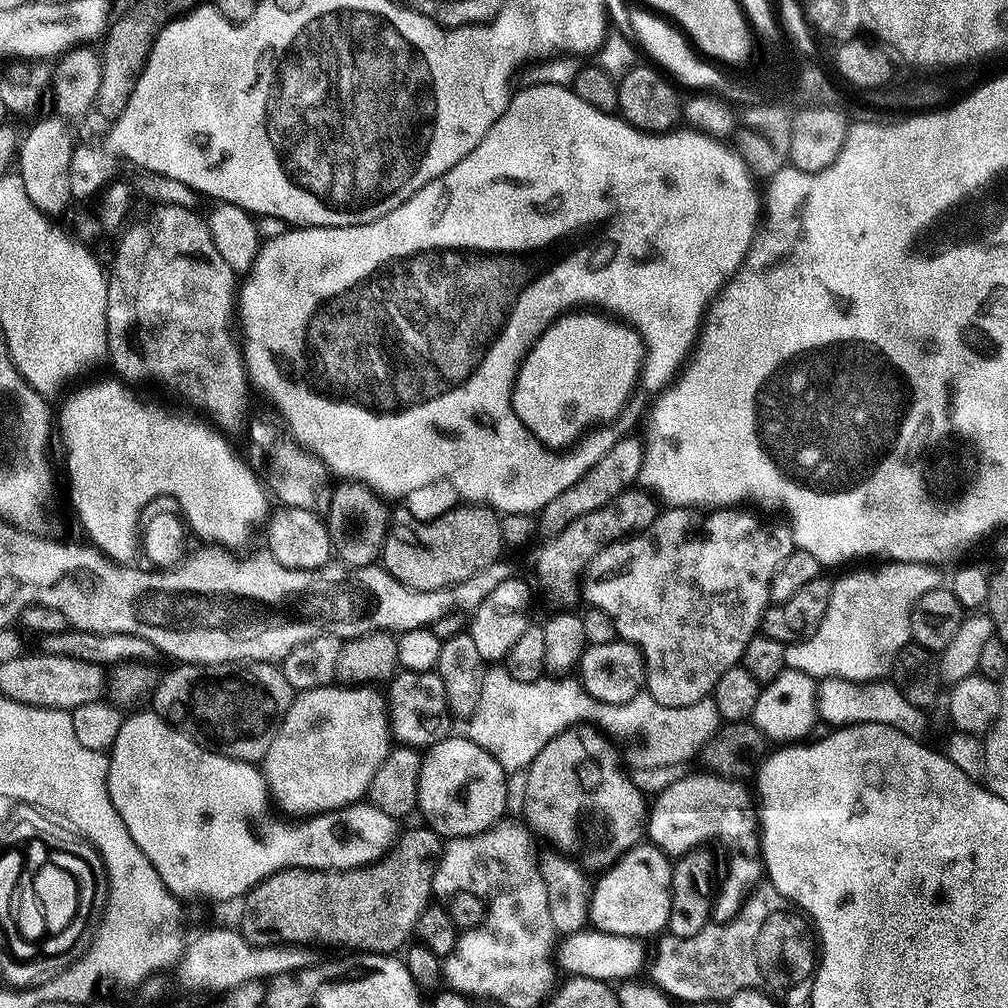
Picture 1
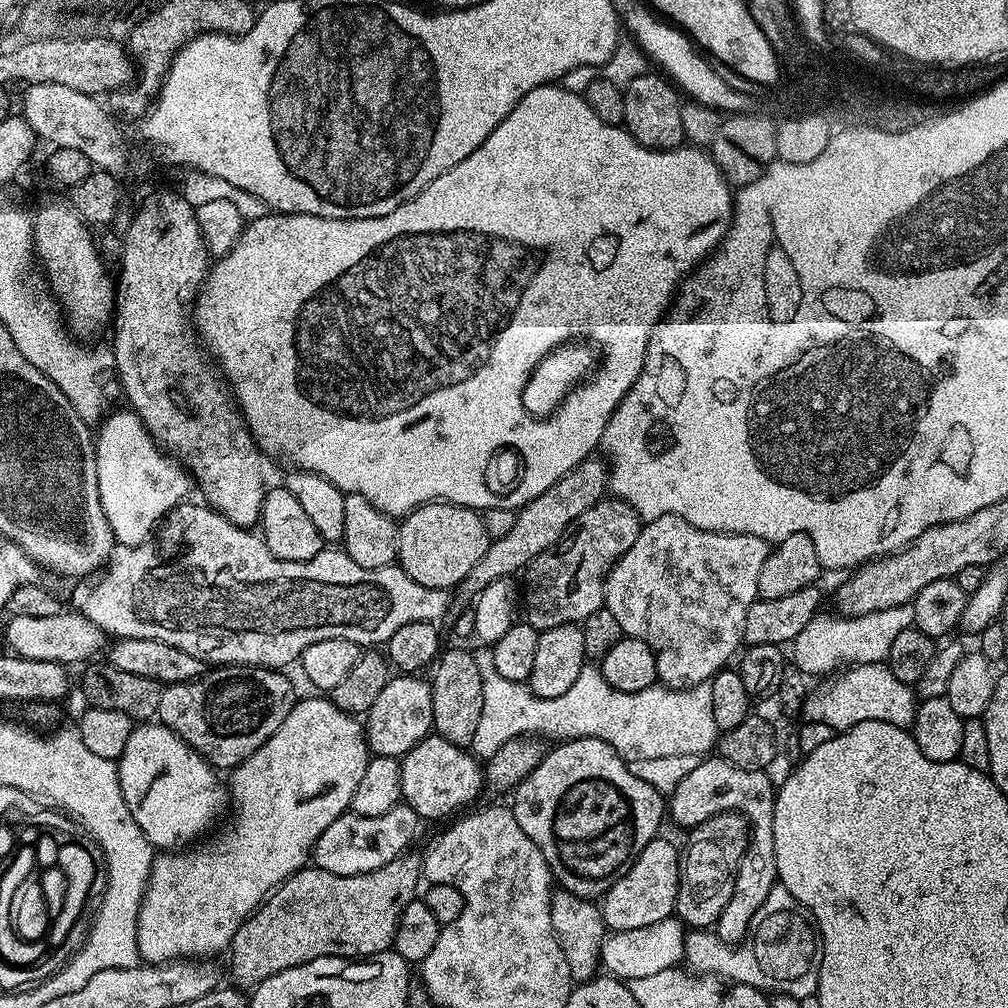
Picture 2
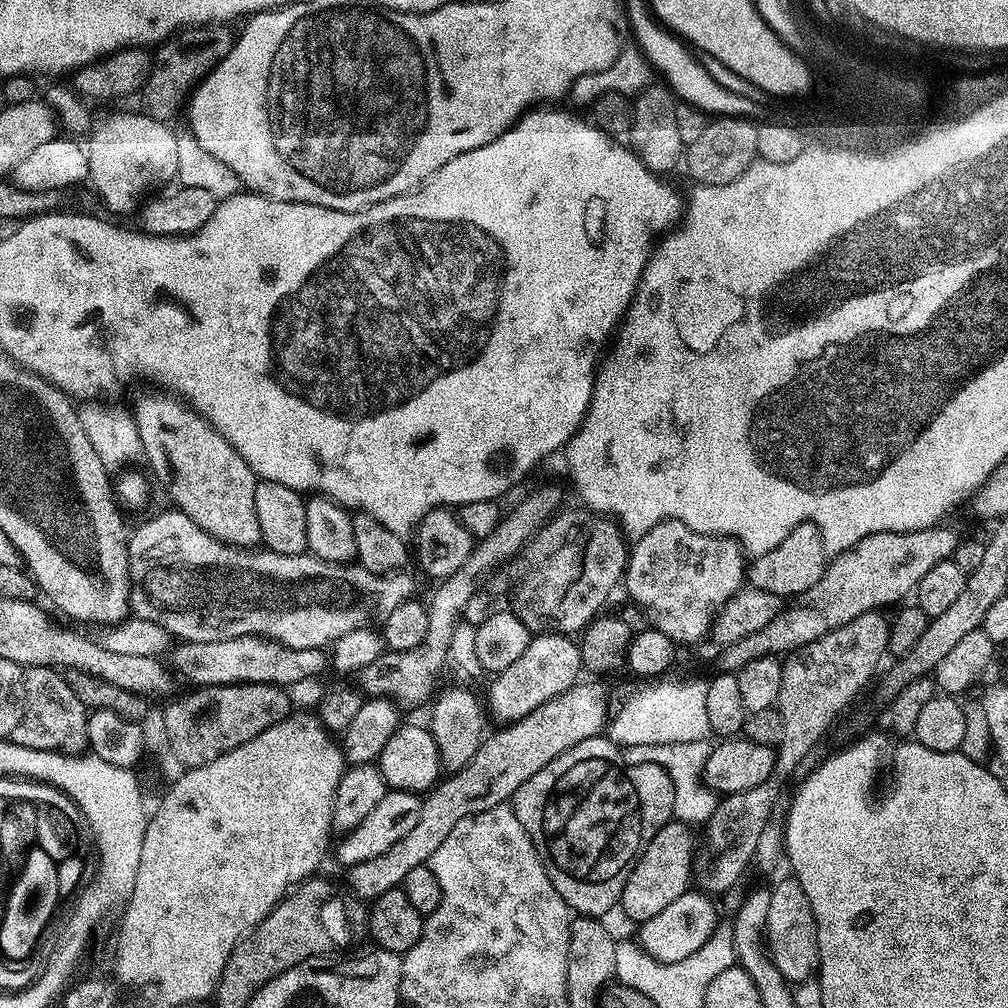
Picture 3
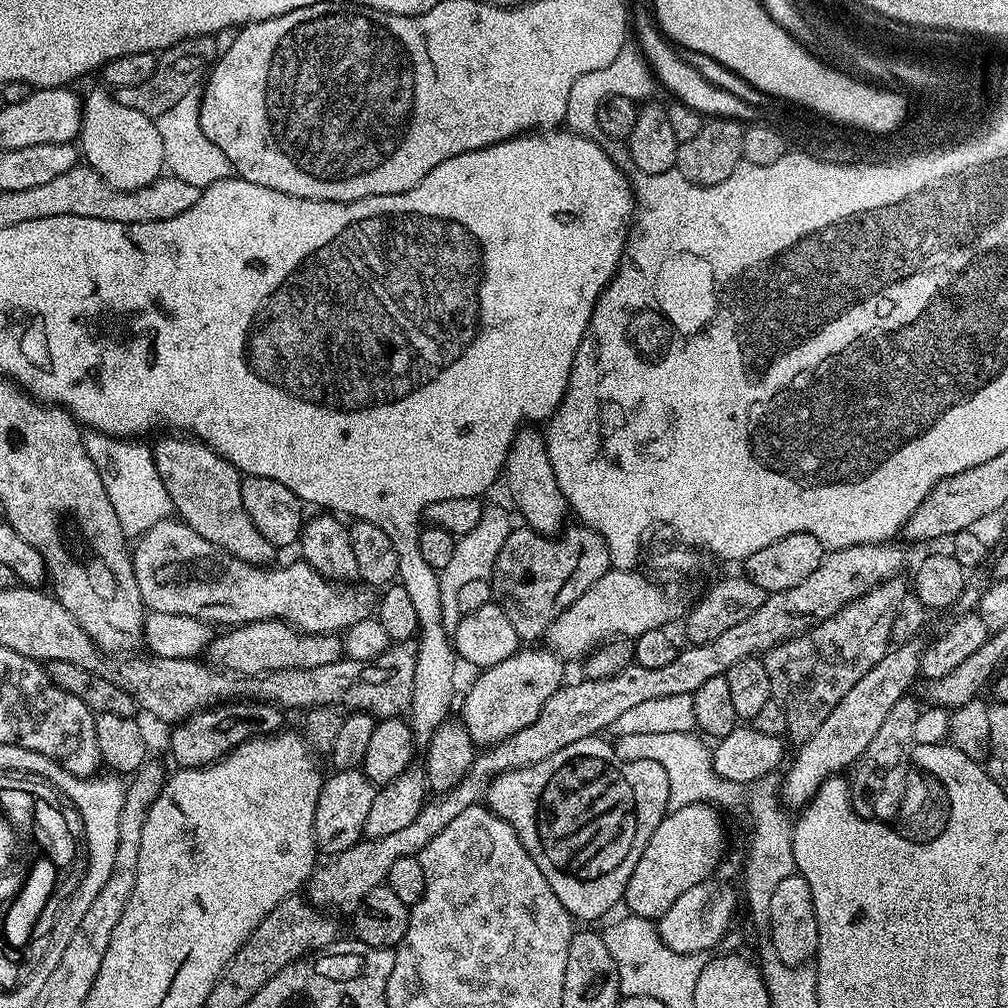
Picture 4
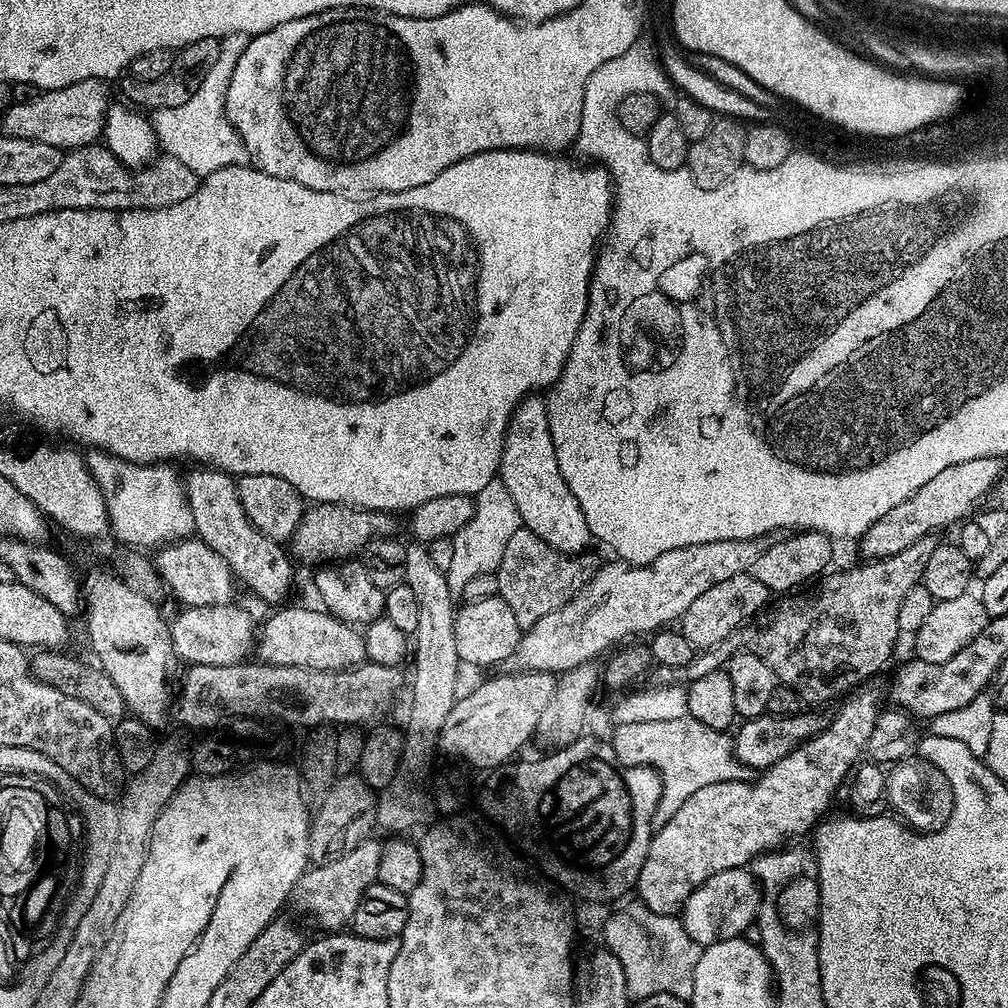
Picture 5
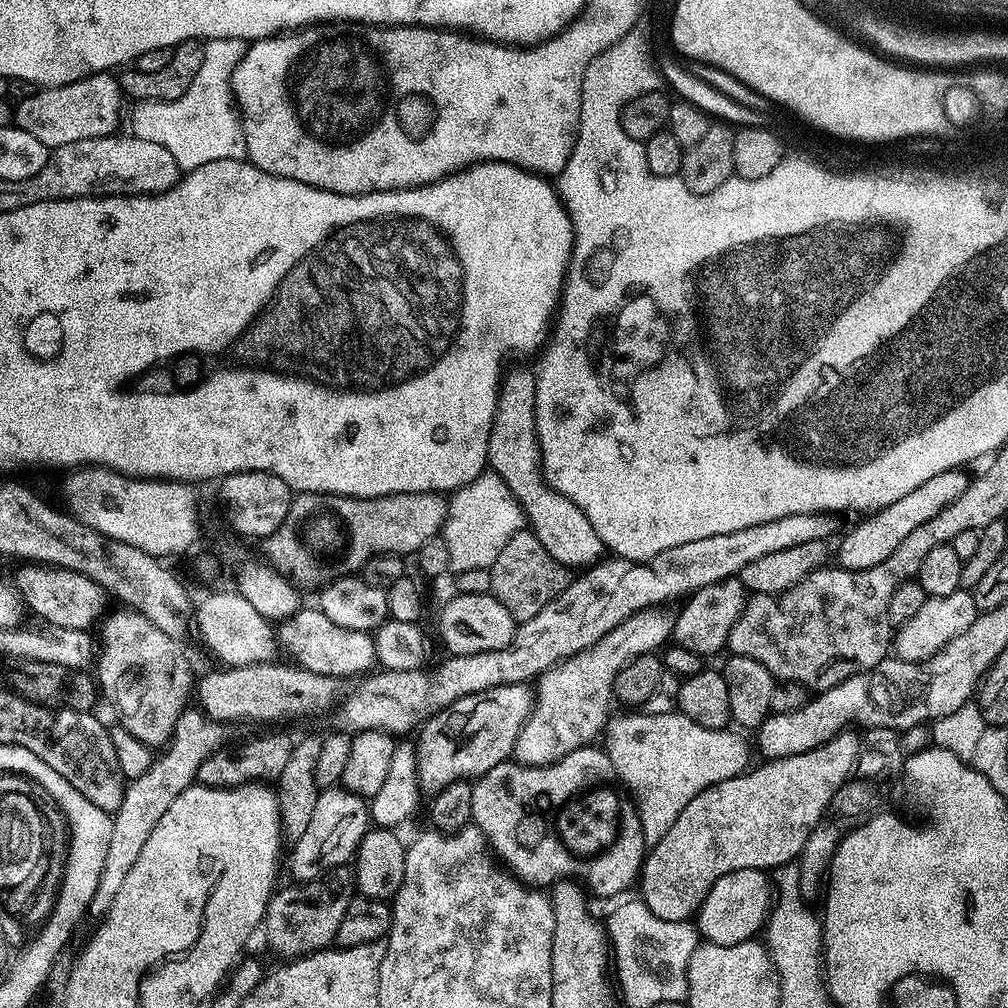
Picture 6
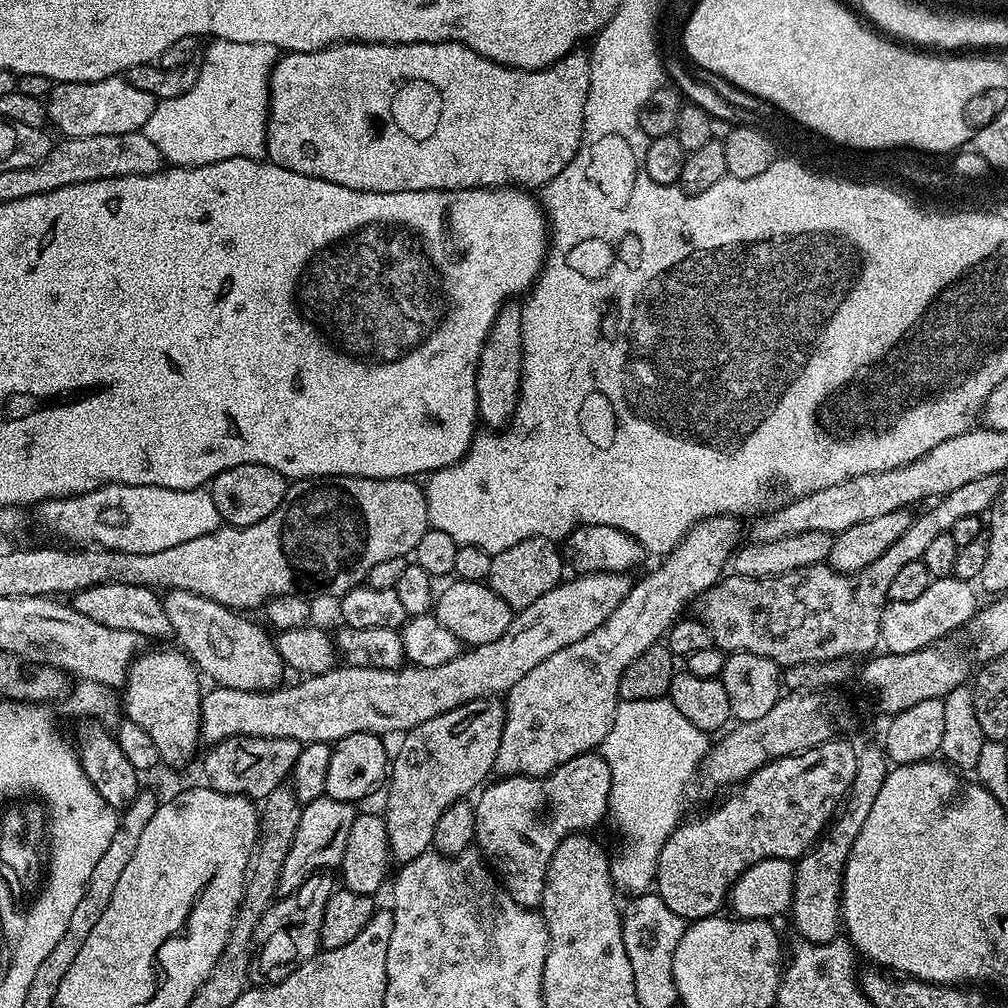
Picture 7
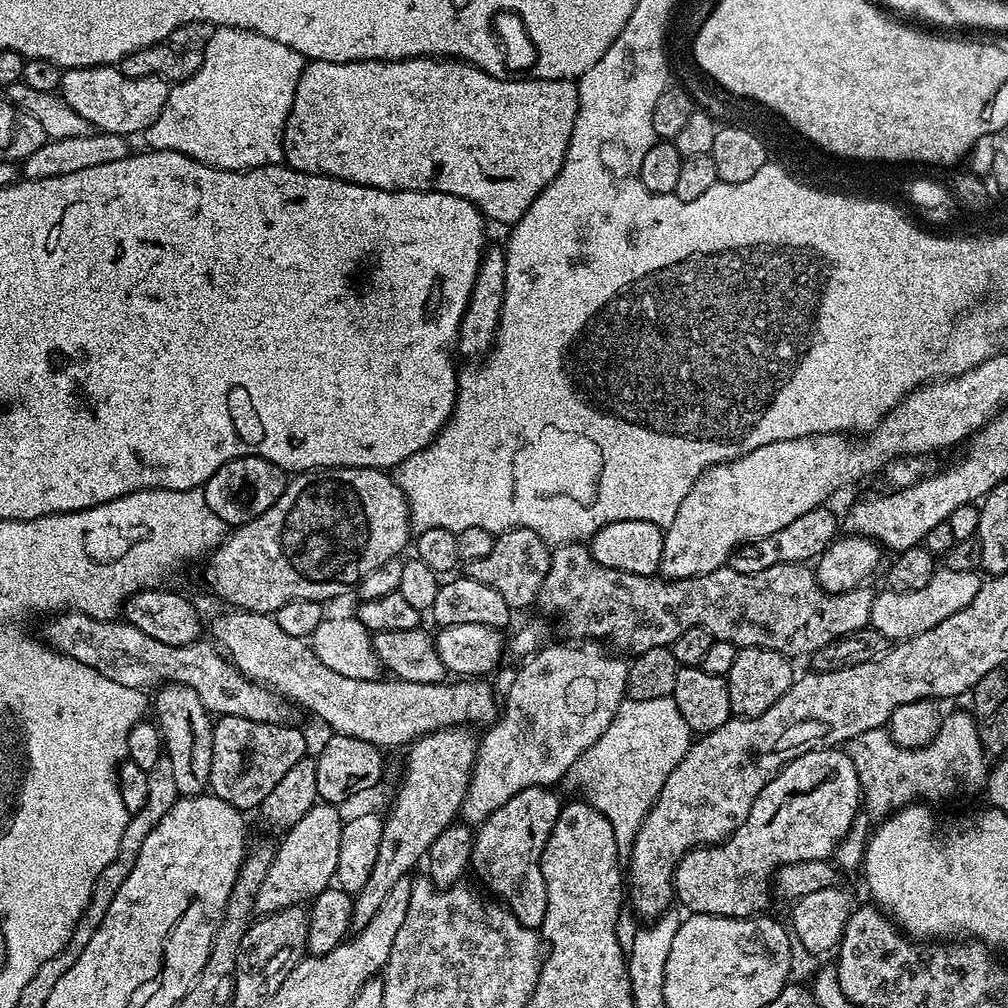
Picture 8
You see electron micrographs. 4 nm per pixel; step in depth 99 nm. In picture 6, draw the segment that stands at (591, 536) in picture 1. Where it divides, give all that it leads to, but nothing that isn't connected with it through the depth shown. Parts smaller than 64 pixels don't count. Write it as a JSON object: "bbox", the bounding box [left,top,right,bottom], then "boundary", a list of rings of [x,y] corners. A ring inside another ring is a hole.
{"bbox":[488,530,570,625],"boundary":[[[522,530],[502,546],[502,554],[492,560],[492,566],[488,572],[488,583],[491,595],[495,596],[506,610],[510,610],[512,619],[517,625],[526,623],[542,606],[546,606],[562,590],[566,590],[570,583],[569,569],[562,567],[557,560],[546,554],[546,546],[538,542],[538,538],[531,530]]]}

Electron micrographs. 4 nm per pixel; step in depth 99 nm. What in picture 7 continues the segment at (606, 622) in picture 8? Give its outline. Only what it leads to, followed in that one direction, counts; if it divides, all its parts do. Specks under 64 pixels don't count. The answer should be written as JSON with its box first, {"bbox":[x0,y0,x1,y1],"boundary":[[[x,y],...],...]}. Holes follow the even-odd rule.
{"bbox":[694,476,1006,666],"boundary":[[[1000,476],[974,478],[974,482],[966,482],[966,486],[958,486],[950,495],[937,499],[921,516],[913,519],[912,525],[878,558],[878,562],[870,562],[857,572],[835,572],[828,563],[802,566],[802,570],[790,570],[777,576],[750,578],[749,576],[725,575],[717,584],[711,584],[694,601],[695,619],[701,620],[712,635],[712,644],[721,648],[726,654],[733,652],[749,652],[770,658],[781,666],[796,663],[822,662],[823,660],[842,659],[844,657],[861,658],[877,651],[880,644],[880,627],[882,614],[890,601],[890,585],[892,579],[900,573],[902,566],[915,560],[923,560],[930,541],[938,538],[938,534],[950,532],[954,522],[961,521],[970,515],[983,517],[991,509],[998,494],[1006,487]]]}

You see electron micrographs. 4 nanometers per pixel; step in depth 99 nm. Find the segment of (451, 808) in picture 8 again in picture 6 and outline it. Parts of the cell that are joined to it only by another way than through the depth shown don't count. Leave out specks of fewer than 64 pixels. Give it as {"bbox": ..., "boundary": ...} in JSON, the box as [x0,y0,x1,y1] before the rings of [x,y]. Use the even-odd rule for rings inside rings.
{"bbox":[416,683,534,794],"boundary":[[[527,683],[494,686],[478,694],[466,694],[437,716],[429,716],[416,740],[416,783],[421,793],[435,794],[459,780],[469,782],[505,763],[532,709],[534,696]]]}

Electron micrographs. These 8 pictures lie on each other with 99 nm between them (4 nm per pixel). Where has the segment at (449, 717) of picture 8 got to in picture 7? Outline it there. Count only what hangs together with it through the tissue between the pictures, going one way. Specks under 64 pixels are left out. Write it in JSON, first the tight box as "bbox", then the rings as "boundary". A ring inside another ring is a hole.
{"bbox":[162,590,286,692],"boundary":[[[186,590],[165,591],[162,599],[166,618],[170,618],[172,636],[177,640],[175,643],[205,677],[208,675],[212,679],[213,685],[247,692],[267,692],[281,683],[280,671],[285,671],[286,665],[273,637],[268,637],[258,625],[247,620],[244,617],[247,615]]]}

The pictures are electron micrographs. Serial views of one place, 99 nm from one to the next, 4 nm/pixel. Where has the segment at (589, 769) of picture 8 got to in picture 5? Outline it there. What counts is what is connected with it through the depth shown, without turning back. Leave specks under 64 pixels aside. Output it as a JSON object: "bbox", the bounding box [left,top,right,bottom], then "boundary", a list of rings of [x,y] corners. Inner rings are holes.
{"bbox":[610,717,757,829],"boundary":[[[694,717],[670,718],[666,722],[626,722],[613,727],[610,743],[619,763],[624,766],[645,764],[656,769],[661,778],[662,794],[654,812],[653,829],[666,826],[678,814],[682,802],[702,786],[731,780],[755,780],[757,769],[746,766],[736,757],[736,746],[728,732],[719,732]]]}

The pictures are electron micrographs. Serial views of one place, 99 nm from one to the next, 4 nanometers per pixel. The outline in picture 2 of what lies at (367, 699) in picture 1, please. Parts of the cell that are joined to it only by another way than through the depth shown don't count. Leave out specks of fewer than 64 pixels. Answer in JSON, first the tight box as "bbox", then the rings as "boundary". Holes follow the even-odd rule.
{"bbox":[136,694,370,965],"boundary":[[[312,694],[309,700],[304,700],[304,698],[297,699],[296,705],[290,710],[290,714],[286,714],[286,722],[282,722],[282,726],[278,726],[278,730],[274,730],[274,734],[270,734],[270,738],[266,738],[266,742],[262,742],[262,746],[258,746],[258,750],[254,750],[254,754],[250,754],[250,758],[246,758],[237,768],[231,769],[230,776],[232,776],[232,792],[230,788],[230,812],[232,808],[232,821],[217,834],[213,840],[205,839],[203,842],[197,843],[195,846],[189,847],[187,850],[168,850],[163,854],[157,855],[152,861],[152,873],[148,875],[148,885],[144,891],[144,897],[140,903],[140,909],[138,910],[138,918],[136,919],[136,945],[140,951],[140,959],[145,965],[164,965],[169,961],[183,961],[185,958],[212,958],[215,952],[220,952],[231,945],[234,934],[238,930],[238,926],[242,926],[242,922],[247,920],[277,888],[280,887],[280,883],[283,880],[287,880],[288,877],[293,876],[295,872],[299,872],[301,868],[305,867],[309,863],[310,853],[315,849],[318,838],[326,830],[326,826],[330,826],[330,822],[341,819],[347,813],[352,806],[352,799],[354,798],[354,790],[358,790],[358,782],[362,782],[362,774],[366,774],[366,766],[368,765],[370,759],[370,753],[368,751],[368,740],[364,736],[364,726],[363,723],[353,713],[343,712],[336,703],[334,703],[331,698],[325,698],[320,694]]]}

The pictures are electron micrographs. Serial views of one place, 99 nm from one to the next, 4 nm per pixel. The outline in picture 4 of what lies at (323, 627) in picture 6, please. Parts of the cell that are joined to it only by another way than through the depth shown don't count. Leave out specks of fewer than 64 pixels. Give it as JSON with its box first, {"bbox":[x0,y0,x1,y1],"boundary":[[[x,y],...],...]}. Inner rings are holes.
{"bbox":[206,620,342,676],"boundary":[[[259,620],[249,624],[233,627],[225,636],[211,641],[206,648],[206,660],[209,665],[227,671],[237,676],[263,676],[266,672],[277,672],[283,668],[313,668],[326,666],[330,662],[341,659],[342,640],[336,634],[313,634],[302,632],[299,628],[283,620]]]}

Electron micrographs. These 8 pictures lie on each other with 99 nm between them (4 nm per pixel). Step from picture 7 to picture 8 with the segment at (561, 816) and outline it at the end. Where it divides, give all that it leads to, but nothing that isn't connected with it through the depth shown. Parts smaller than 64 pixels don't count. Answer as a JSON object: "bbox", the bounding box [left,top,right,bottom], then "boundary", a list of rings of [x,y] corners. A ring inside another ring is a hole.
{"bbox":[470,787,562,929],"boundary":[[[546,787],[527,788],[514,794],[510,802],[502,802],[502,806],[498,806],[498,810],[494,810],[494,814],[490,814],[490,818],[475,829],[472,842],[470,868],[474,876],[476,872],[477,878],[484,880],[483,887],[505,908],[509,908],[514,918],[518,918],[518,922],[522,922],[522,926],[527,928],[539,929],[546,914],[546,882],[542,878],[540,855],[550,838],[550,830],[554,830],[554,822],[558,822],[562,807],[562,800],[552,792],[555,791],[551,787]]]}

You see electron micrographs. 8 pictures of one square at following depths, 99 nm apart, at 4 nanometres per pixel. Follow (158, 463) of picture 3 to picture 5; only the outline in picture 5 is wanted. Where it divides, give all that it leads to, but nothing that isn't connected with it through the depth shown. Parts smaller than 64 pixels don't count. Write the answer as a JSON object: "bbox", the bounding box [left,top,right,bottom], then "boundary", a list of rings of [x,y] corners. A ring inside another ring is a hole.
{"bbox":[186,470,292,606],"boundary":[[[196,470],[186,480],[188,505],[194,514],[195,535],[214,550],[232,569],[233,577],[240,580],[260,600],[271,606],[279,605],[292,588],[292,564],[289,553],[279,543],[263,536],[246,518],[236,492],[237,481],[227,472]]]}

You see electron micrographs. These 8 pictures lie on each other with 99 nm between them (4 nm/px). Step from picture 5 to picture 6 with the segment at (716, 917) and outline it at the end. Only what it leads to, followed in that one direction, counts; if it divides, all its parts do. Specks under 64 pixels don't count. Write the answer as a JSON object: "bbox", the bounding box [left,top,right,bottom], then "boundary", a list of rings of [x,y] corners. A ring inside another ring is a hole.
{"bbox":[696,868,772,945],"boundary":[[[747,868],[723,875],[711,887],[696,915],[699,935],[716,945],[738,945],[749,941],[767,923],[771,911],[772,886],[763,869]]]}

